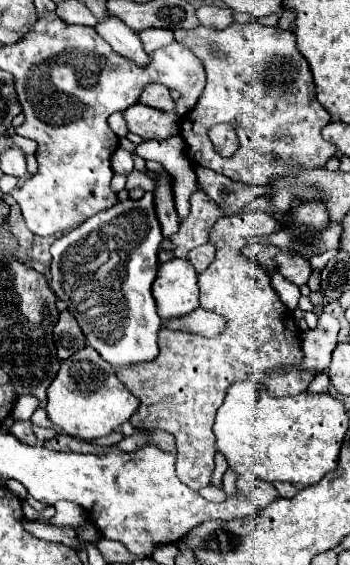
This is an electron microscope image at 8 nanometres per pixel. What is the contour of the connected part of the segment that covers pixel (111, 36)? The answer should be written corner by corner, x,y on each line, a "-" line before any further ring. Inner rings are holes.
107,17
95,29
121,57
127,57
129,61
137,63
139,67
145,67
150,63
151,58
143,51
143,45
141,45
137,33
131,31
123,21
119,21
115,17

